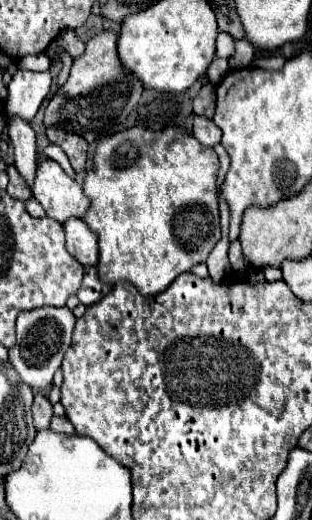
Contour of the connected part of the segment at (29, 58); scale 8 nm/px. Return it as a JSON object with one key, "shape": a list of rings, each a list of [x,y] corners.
{"shape":[[[40,53],[40,55],[26,55],[16,61],[18,69],[32,69],[32,71],[46,71],[50,67],[50,59]]]}

